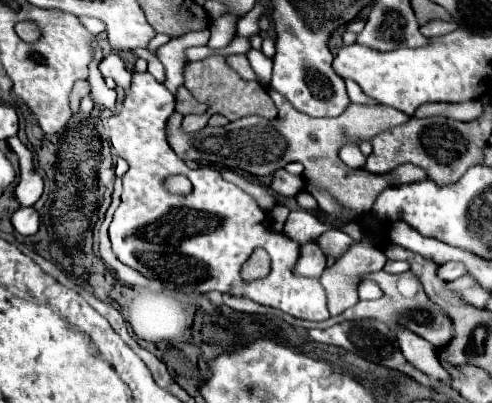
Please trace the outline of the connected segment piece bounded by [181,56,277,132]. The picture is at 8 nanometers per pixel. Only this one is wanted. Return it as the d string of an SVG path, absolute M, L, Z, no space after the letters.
M211 56L211 62L191 62L183 68L183 86L193 94L193 98L197 98L199 102L205 102L209 104L209 110L205 114L187 114L183 118L183 130L185 132L199 132L201 128L207 126L207 120L213 116L213 114L221 114L225 116L229 122L233 120L239 120L243 116L251 116L251 114L257 114L257 116L263 116L267 120L273 120L277 116L277 108L271 100L271 96L267 94L267 90L257 82L257 80L241 80L237 78L237 74L225 64L225 58L223 56Z

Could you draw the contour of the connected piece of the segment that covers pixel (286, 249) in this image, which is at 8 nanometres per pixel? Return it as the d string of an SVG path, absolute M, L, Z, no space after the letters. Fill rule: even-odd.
M143 72L133 74L131 90L123 100L121 112L109 120L111 146L117 156L129 164L123 176L121 204L109 226L113 254L145 278L161 280L169 290L183 294L207 294L217 290L283 310L301 320L327 320L327 298L319 280L295 276L291 272L299 256L299 244L269 230L267 214L255 200L235 184L225 182L217 170L191 170L169 148L165 140L165 122L173 110L173 94L149 72ZM171 174L183 174L191 180L191 196L173 196L163 188L163 180ZM253 248L265 248L269 252L271 272L261 280L243 282L239 270Z

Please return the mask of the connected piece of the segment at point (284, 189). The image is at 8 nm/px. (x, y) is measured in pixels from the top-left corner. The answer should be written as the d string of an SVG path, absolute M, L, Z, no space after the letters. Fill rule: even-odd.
M279 168L279 170L275 170L273 174L271 174L271 190L275 190L277 194L281 194L281 196L295 196L295 194L299 194L301 190L303 190L303 178L301 176L293 176L293 174L289 174L287 170L283 170L283 168Z

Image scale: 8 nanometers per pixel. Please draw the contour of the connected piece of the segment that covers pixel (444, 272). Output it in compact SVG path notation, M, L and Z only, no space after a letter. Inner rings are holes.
M447 262L439 268L439 278L445 281L453 281L459 277L466 275L467 270L463 264L456 264L454 262Z

